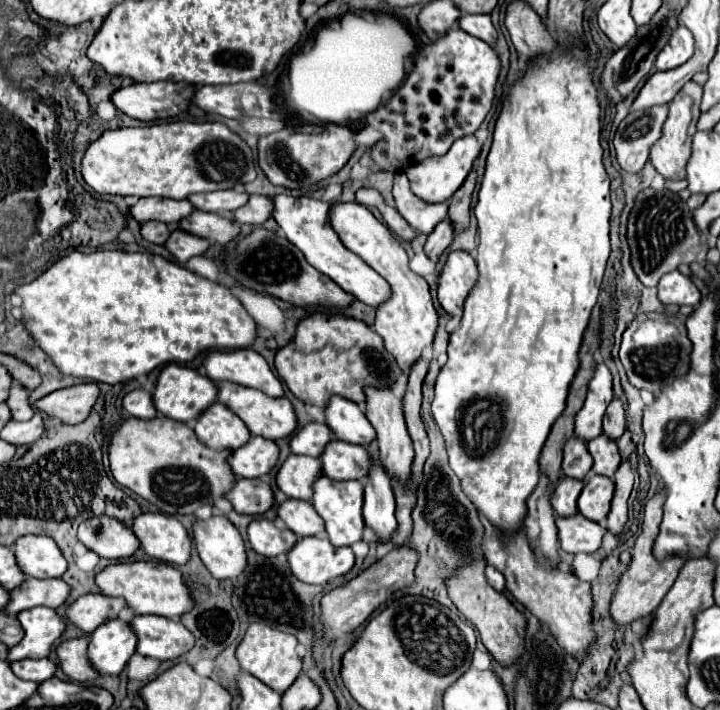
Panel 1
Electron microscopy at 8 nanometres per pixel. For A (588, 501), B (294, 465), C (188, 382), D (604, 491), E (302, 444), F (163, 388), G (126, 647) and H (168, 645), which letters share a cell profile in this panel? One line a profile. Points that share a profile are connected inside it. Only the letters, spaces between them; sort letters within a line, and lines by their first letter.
A D
B
C F
E
G
H

